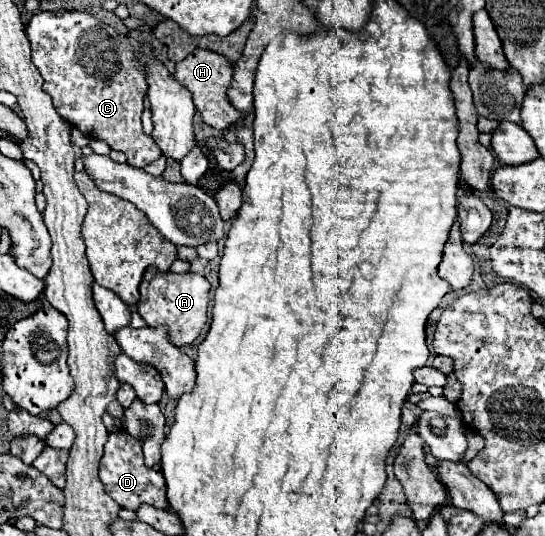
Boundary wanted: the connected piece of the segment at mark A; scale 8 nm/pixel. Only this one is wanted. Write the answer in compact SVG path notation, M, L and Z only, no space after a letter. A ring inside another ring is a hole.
M148 267L144 279L140 283L140 301L138 313L146 321L148 327L164 325L168 327L168 339L176 347L190 345L196 341L200 331L206 325L206 311L208 311L208 291L210 283L196 273L160 273L156 267Z

